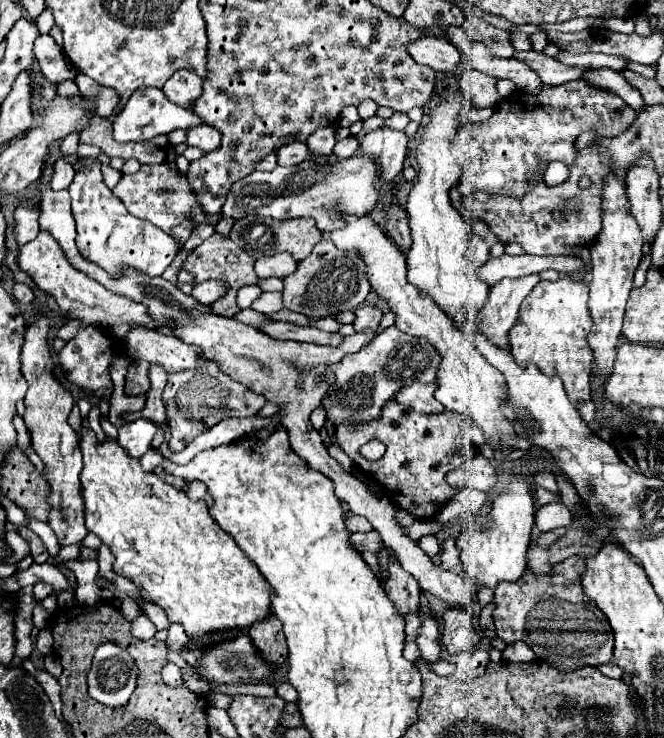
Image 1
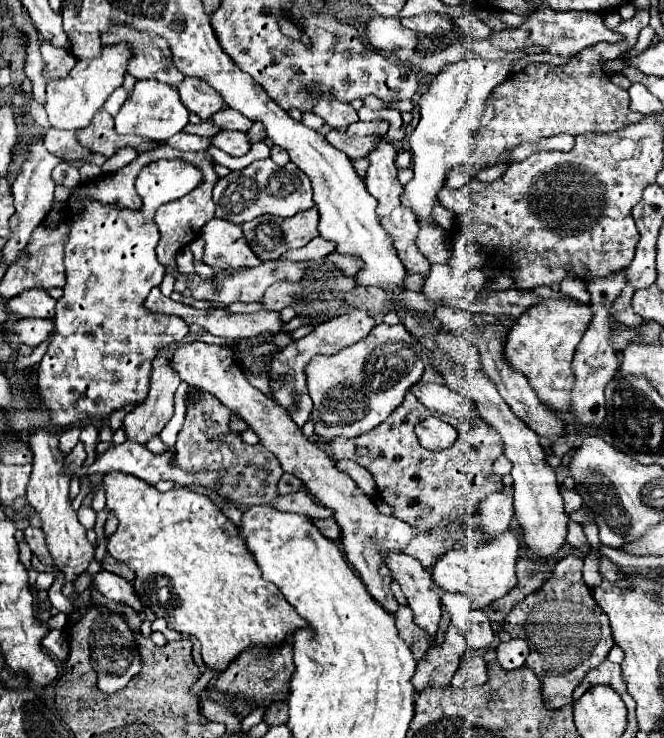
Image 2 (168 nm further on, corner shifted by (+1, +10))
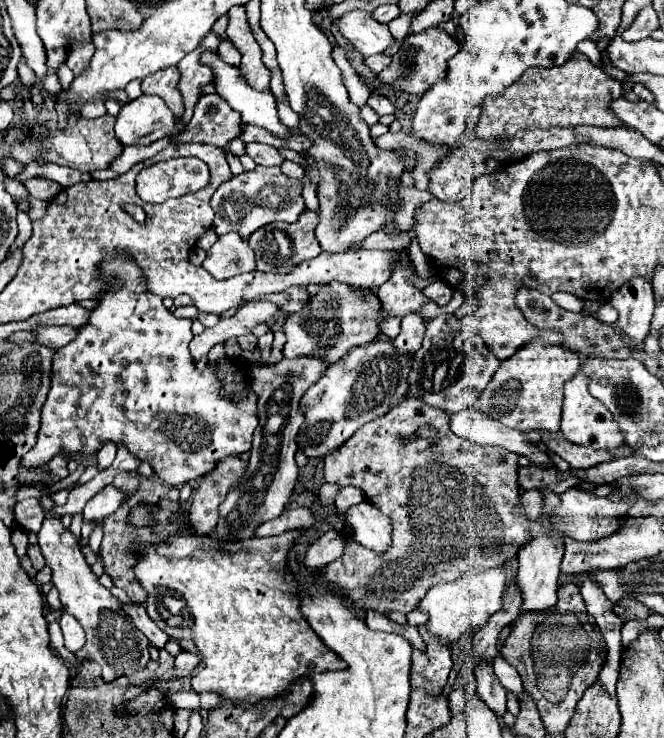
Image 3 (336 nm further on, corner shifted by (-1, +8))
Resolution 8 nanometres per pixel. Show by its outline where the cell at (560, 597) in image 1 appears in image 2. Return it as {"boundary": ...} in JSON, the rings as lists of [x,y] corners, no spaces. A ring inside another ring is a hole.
{"boundary":[[[566,555],[560,559],[550,581],[546,581],[540,591],[526,595],[518,605],[514,605],[504,621],[504,629],[512,637],[526,639],[530,647],[526,667],[542,679],[546,705],[550,707],[572,703],[572,691],[576,685],[590,669],[598,667],[614,647],[608,619],[582,579],[582,565],[584,559],[578,555]]]}

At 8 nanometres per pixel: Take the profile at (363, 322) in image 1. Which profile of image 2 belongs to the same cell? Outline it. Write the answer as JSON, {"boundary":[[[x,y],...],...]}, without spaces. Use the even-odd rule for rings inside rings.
{"boundary":[[[352,309],[352,311],[344,313],[344,315],[338,315],[338,317],[330,319],[330,321],[326,321],[326,323],[316,325],[316,329],[314,329],[310,335],[306,335],[306,337],[294,341],[294,343],[290,343],[282,353],[278,353],[278,357],[274,359],[274,373],[272,373],[272,379],[276,379],[278,375],[284,375],[290,383],[270,383],[270,389],[272,389],[272,393],[274,393],[274,403],[286,407],[288,413],[290,413],[290,417],[292,417],[292,421],[294,421],[298,427],[302,427],[302,425],[308,421],[310,413],[312,413],[312,401],[310,401],[310,397],[308,397],[308,393],[306,393],[306,389],[304,389],[304,387],[306,387],[304,369],[306,369],[306,365],[310,363],[310,359],[312,359],[314,355],[334,355],[334,353],[338,353],[340,349],[358,343],[362,337],[366,337],[366,335],[374,329],[374,325],[376,325],[376,323],[374,323],[372,315],[366,313],[366,309]],[[296,393],[300,393],[298,409],[292,407],[294,401],[296,401]]]}

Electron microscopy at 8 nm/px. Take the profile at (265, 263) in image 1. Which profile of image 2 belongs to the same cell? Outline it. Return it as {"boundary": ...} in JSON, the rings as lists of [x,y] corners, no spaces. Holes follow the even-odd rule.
{"boundary":[[[226,219],[208,221],[200,237],[206,241],[204,247],[204,263],[214,269],[228,267],[256,267],[260,265],[260,257],[248,247],[240,225]]]}

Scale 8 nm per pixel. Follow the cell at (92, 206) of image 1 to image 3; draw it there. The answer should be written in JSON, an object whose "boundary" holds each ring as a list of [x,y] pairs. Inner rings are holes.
{"boundary":[[[114,257],[114,259],[106,259],[104,265],[102,265],[102,275],[104,277],[112,277],[116,283],[112,283],[112,291],[108,291],[102,299],[98,299],[98,307],[92,309],[90,313],[90,323],[80,327],[78,329],[78,335],[72,343],[60,347],[54,355],[54,365],[52,365],[52,387],[50,387],[50,393],[48,393],[48,399],[42,407],[42,425],[40,425],[40,431],[38,431],[38,441],[36,445],[32,447],[32,451],[20,461],[24,469],[28,471],[36,471],[36,469],[42,469],[44,465],[48,465],[52,461],[52,457],[60,455],[62,459],[70,459],[72,453],[74,455],[96,455],[100,451],[100,447],[108,441],[112,441],[114,445],[124,445],[134,457],[138,457],[140,461],[146,461],[152,465],[154,473],[166,483],[166,485],[172,485],[172,487],[180,487],[184,485],[186,481],[190,479],[200,479],[204,477],[208,471],[214,471],[216,465],[226,459],[226,457],[232,457],[232,455],[242,455],[246,451],[250,451],[252,447],[252,433],[256,429],[256,423],[258,423],[258,409],[256,409],[256,393],[250,385],[250,379],[246,375],[246,361],[242,359],[242,367],[240,367],[240,361],[236,359],[220,359],[220,363],[216,363],[216,367],[224,373],[216,373],[212,365],[206,365],[206,371],[200,371],[196,369],[196,361],[194,357],[190,355],[190,349],[188,349],[188,343],[192,339],[192,319],[176,319],[162,303],[162,297],[158,295],[152,295],[152,293],[146,293],[146,287],[144,287],[144,275],[140,271],[140,267],[136,267],[136,263],[124,259],[124,257]],[[234,393],[240,393],[242,399],[234,401],[230,399]]]}

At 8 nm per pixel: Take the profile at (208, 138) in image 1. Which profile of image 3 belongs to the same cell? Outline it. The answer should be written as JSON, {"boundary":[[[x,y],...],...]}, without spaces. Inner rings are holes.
{"boundary":[[[248,143],[246,145],[246,155],[250,155],[258,165],[266,165],[266,167],[284,163],[284,157],[274,147],[260,145],[260,143]]]}

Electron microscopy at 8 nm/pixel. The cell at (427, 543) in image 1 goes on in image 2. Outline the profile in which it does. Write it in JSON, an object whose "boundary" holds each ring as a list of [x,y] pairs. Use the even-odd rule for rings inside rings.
{"boundary":[[[388,553],[386,565],[390,565],[394,579],[408,599],[414,623],[422,627],[428,637],[434,637],[440,623],[440,597],[434,591],[430,573],[416,557],[406,553]]]}

